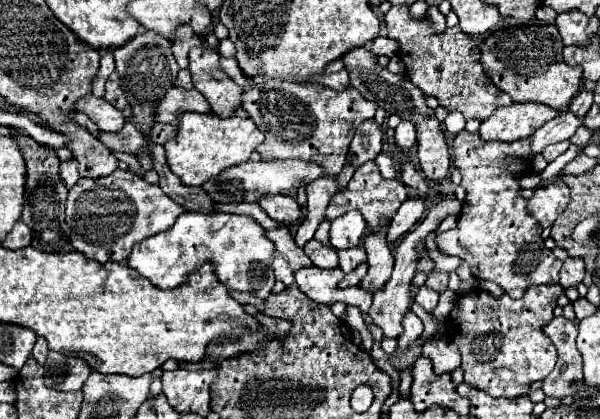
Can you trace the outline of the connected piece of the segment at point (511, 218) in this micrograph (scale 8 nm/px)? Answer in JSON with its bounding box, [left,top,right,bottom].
[435,131,563,299]

